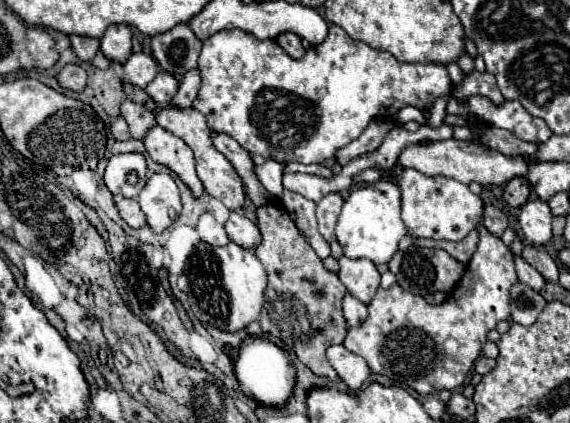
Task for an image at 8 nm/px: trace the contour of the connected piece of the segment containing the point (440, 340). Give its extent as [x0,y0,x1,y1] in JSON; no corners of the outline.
[344,223,518,395]

